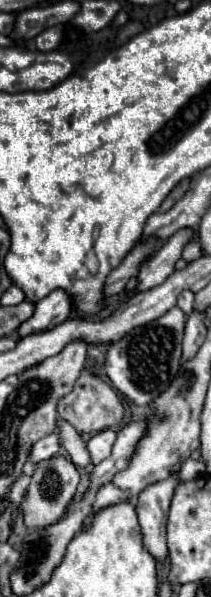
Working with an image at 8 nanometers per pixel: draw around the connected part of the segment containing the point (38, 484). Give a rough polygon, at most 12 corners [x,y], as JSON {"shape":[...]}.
{"shape":[[64,455],[36,463],[22,499],[26,527],[62,519],[80,473]]}

